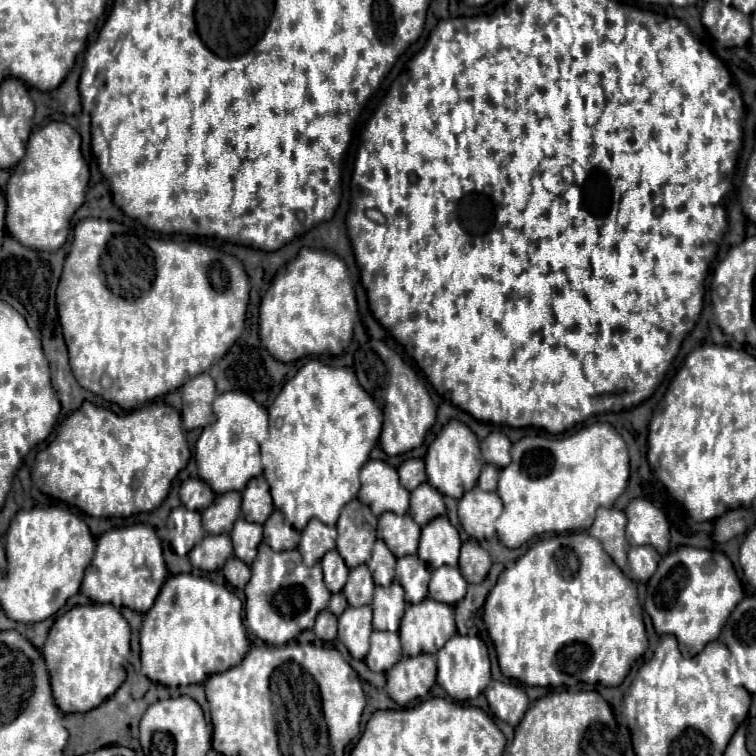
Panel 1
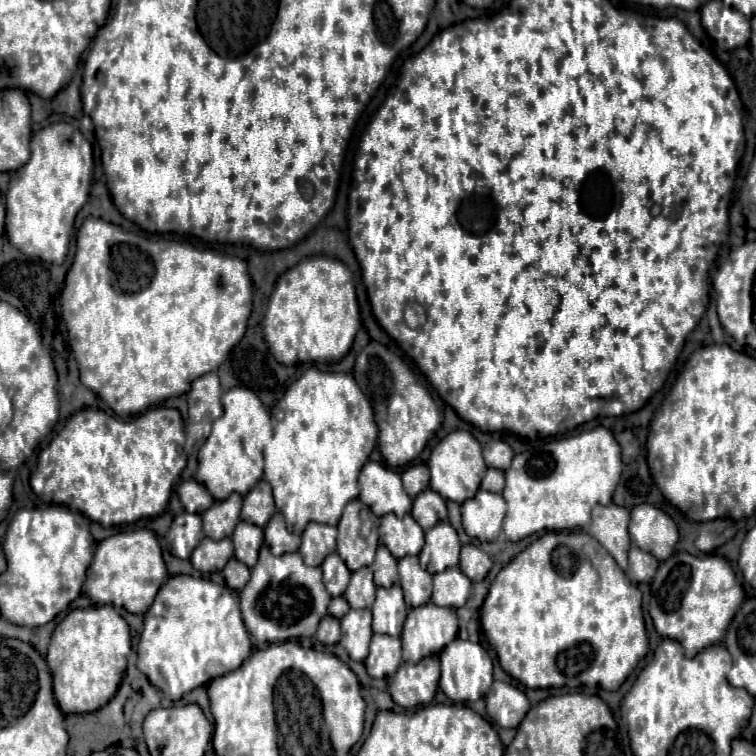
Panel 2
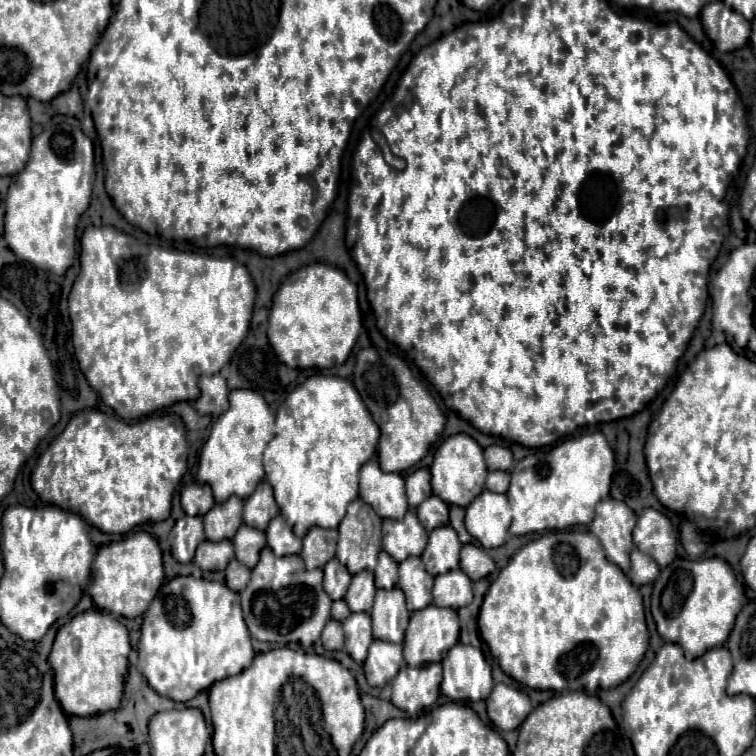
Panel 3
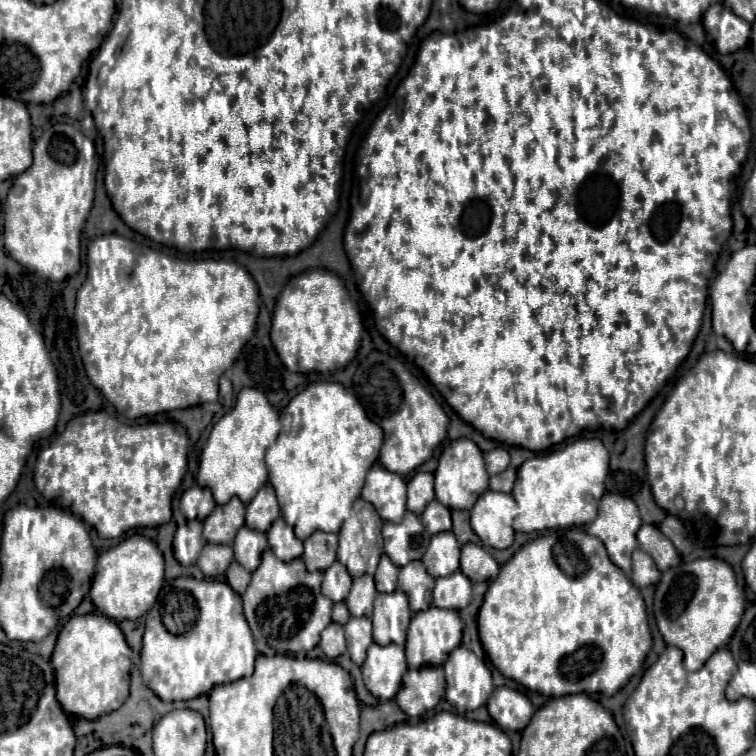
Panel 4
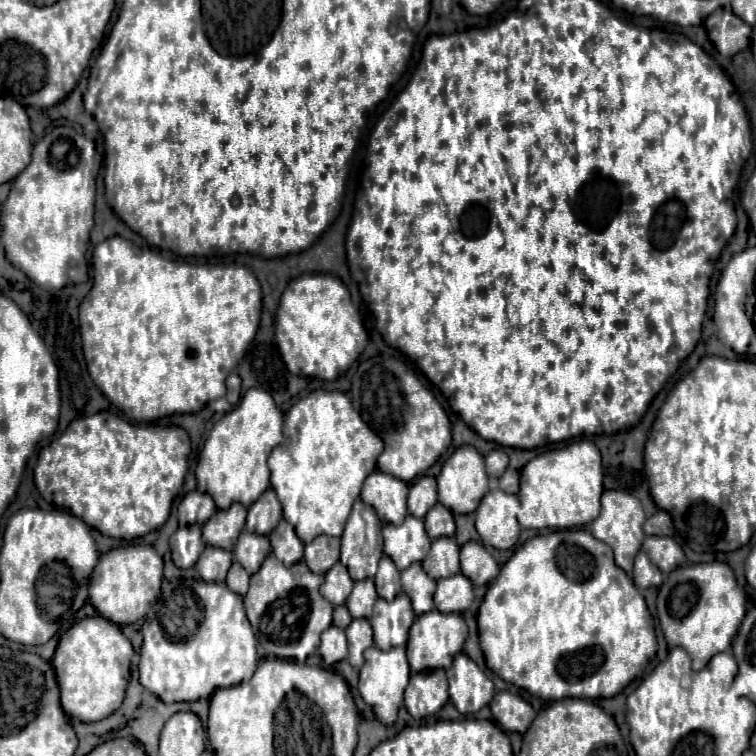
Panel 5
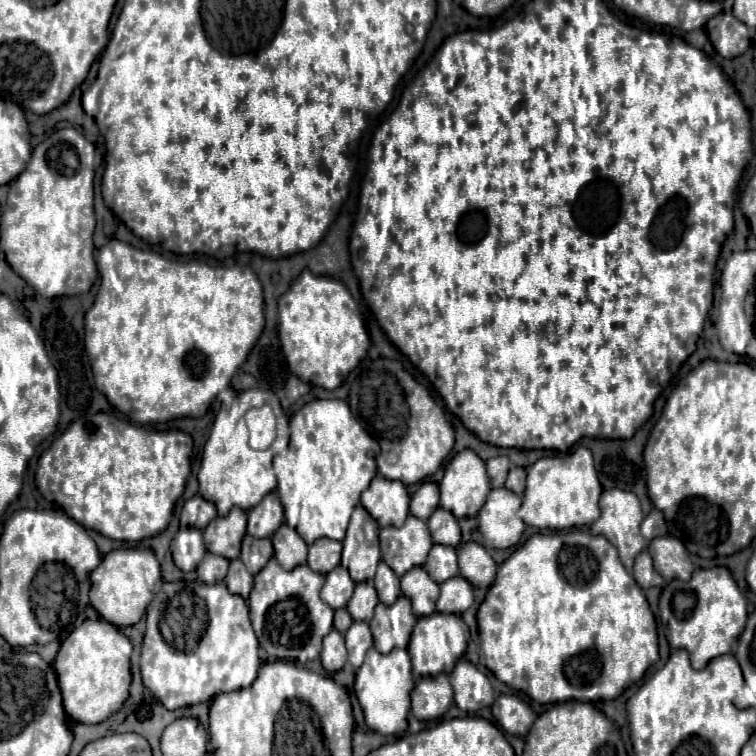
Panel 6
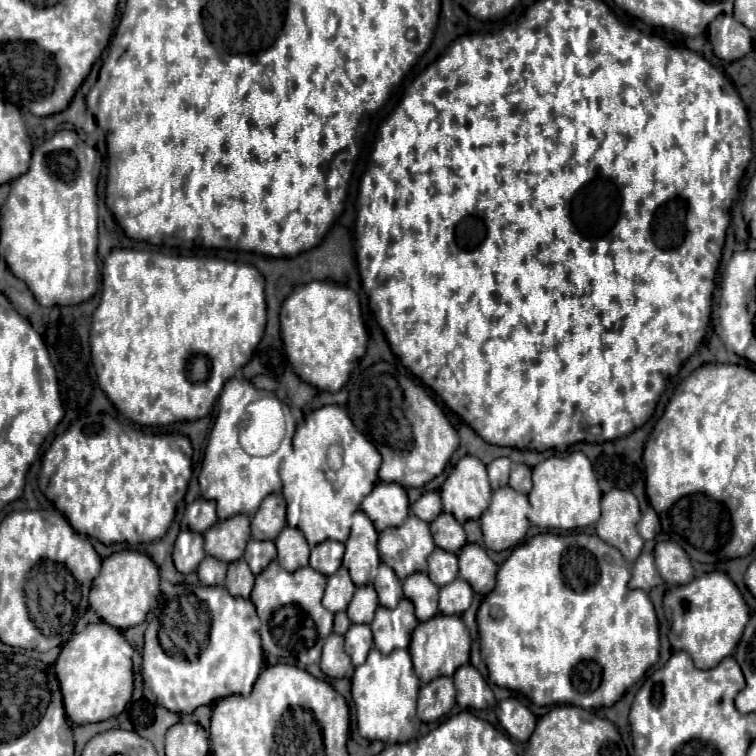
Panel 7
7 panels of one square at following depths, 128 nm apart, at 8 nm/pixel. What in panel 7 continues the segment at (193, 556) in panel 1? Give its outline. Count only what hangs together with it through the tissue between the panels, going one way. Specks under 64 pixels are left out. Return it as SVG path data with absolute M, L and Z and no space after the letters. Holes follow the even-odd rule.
M206 556L200 562L196 574L198 574L200 584L204 584L204 586L222 586L224 578L226 578L226 570L228 570L228 564L224 564L222 560L216 560L212 556Z

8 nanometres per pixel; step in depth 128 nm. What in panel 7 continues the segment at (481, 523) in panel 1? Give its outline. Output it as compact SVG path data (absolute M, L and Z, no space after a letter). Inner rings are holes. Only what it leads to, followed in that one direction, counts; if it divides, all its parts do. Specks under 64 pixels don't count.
M510 486L498 488L480 518L486 548L500 552L516 546L534 525L528 520L530 510L528 494L520 494Z

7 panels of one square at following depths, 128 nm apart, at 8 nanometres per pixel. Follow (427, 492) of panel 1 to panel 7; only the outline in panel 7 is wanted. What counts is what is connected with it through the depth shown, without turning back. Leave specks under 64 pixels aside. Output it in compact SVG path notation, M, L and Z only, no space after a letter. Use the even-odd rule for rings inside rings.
M440 514L432 524L430 524L434 542L438 548L444 548L446 552L458 552L466 544L466 534L464 528L458 524L458 520L452 514Z

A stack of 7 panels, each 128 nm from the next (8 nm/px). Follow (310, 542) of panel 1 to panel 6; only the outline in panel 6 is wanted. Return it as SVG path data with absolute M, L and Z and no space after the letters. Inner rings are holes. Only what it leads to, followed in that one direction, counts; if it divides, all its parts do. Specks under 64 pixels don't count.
M320 538L308 550L308 566L320 574L328 574L332 572L332 568L340 564L340 554L342 554L342 542Z

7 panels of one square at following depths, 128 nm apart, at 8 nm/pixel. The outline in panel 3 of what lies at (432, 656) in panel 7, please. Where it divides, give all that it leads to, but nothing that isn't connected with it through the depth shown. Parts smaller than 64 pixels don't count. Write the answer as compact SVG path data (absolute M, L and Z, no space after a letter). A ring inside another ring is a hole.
M430 604L424 610L412 612L410 624L406 630L406 640L404 640L404 660L408 666L420 666L426 662L440 662L444 658L444 652L458 644L460 638L460 622L458 614L454 608L436 608Z

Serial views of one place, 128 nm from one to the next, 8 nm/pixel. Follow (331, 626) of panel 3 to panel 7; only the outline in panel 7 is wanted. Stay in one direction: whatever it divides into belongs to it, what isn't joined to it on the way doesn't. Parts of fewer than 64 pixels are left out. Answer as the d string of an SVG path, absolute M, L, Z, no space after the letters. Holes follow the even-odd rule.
M330 634L324 642L320 668L328 678L344 678L350 670L350 656L344 650L344 638L338 634Z

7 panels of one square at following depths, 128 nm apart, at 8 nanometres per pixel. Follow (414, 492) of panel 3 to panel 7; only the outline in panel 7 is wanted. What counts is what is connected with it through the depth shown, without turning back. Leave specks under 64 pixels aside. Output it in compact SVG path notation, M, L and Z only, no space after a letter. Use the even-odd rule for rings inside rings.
M424 492L414 504L412 504L412 512L414 516L418 516L424 522L432 522L436 520L436 516L442 512L442 504L440 504L440 496L438 492Z

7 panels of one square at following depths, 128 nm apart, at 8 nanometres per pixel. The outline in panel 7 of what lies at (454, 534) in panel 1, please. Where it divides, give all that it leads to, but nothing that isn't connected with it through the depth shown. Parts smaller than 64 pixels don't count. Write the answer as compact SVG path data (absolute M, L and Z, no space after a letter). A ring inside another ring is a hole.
M436 548L428 558L428 576L436 586L450 584L458 578L458 558L452 552Z

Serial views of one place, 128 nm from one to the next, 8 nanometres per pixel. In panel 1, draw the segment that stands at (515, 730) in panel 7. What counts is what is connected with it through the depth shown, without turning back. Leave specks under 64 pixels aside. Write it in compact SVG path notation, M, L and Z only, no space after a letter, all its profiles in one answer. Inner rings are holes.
M492 680L492 684L486 690L486 700L490 704L492 714L502 720L508 722L510 726L516 726L524 712L528 710L528 696L520 686L514 684L504 684L498 680Z

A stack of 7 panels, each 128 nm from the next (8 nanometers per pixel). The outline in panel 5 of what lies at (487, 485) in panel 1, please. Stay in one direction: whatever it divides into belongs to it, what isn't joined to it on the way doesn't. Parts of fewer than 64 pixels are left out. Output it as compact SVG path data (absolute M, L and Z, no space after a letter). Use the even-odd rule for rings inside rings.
M508 468L502 478L498 480L498 486L508 494L518 494L518 482L520 482L520 470Z

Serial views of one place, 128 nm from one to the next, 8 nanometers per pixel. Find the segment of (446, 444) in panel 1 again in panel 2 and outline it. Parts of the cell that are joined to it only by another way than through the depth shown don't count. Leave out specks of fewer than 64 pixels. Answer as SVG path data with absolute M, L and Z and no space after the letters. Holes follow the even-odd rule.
M466 430L450 432L432 450L430 460L428 460L428 468L430 468L430 488L434 492L440 492L440 496L444 496L444 500L452 500L458 504L462 504L464 500L468 500L476 494L476 490L480 488L482 476L488 470L488 466L484 464L482 448L480 448L478 440Z

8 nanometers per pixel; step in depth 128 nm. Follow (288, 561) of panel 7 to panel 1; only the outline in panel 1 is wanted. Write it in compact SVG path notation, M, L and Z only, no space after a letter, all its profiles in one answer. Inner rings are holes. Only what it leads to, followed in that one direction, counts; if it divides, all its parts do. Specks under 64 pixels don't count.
M274 510L272 516L264 522L264 542L276 552L292 550L300 542L300 532L286 524L282 512Z

